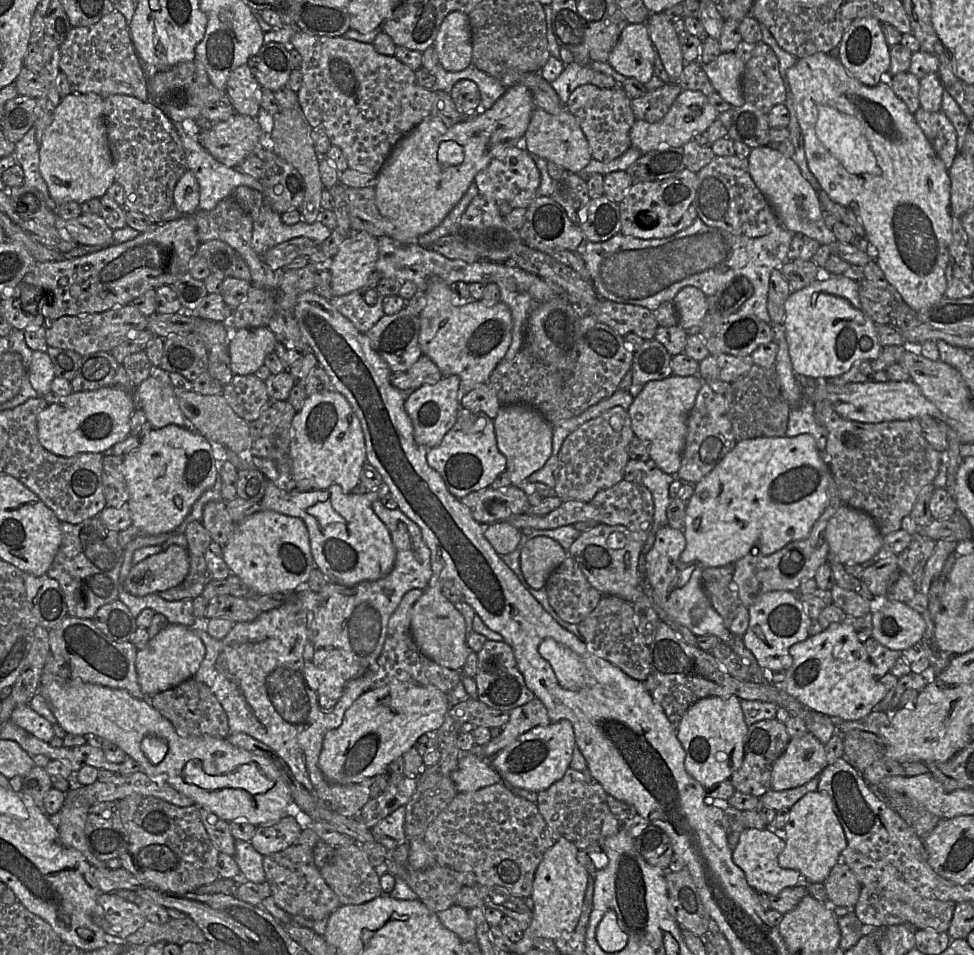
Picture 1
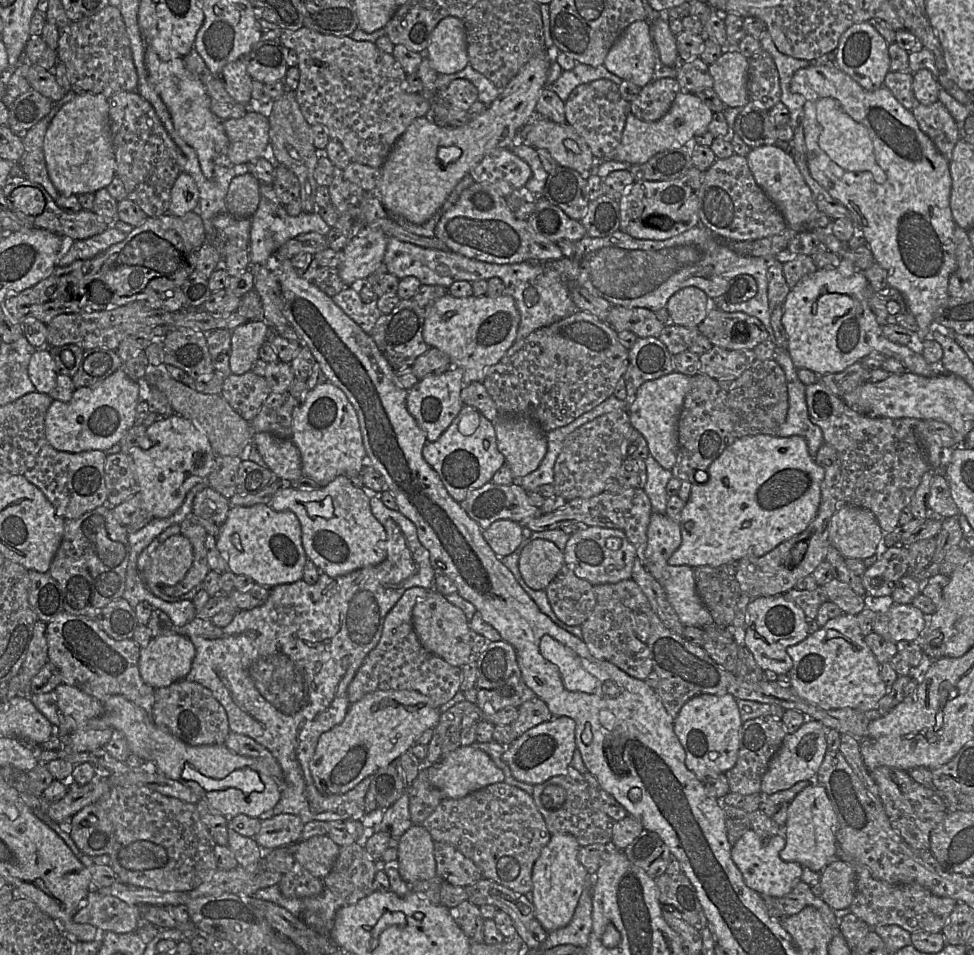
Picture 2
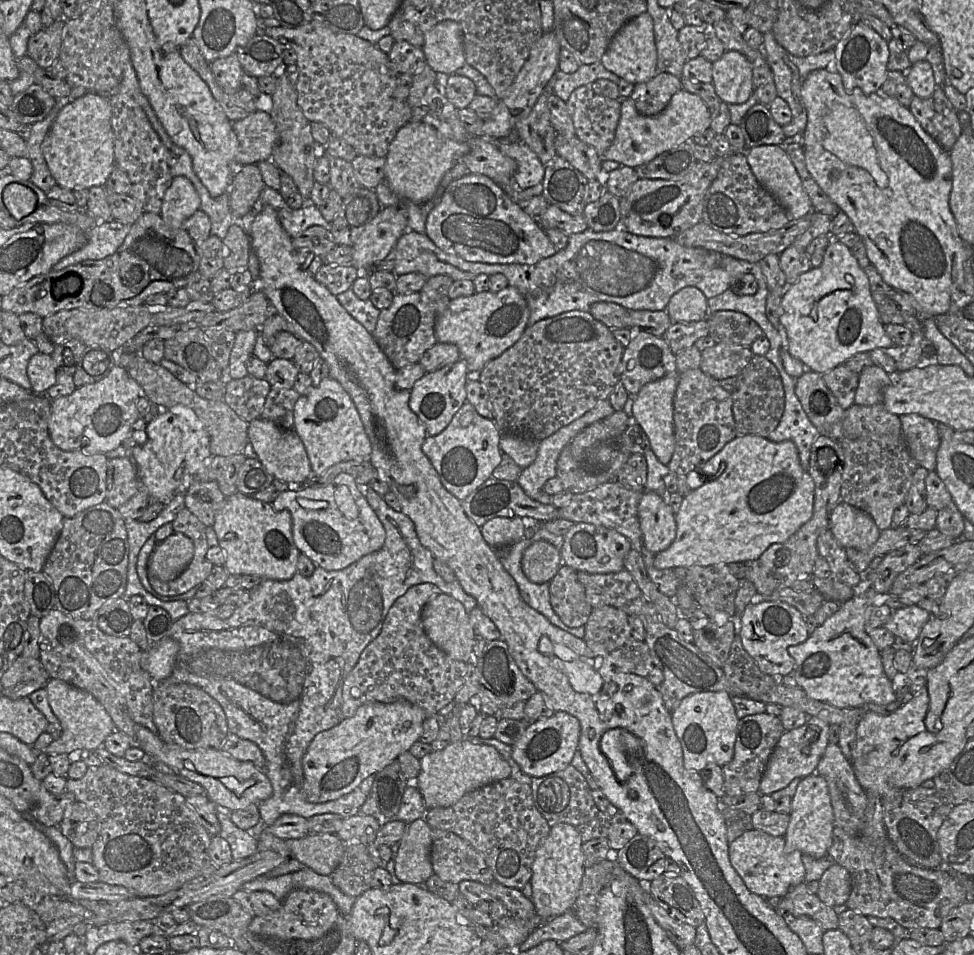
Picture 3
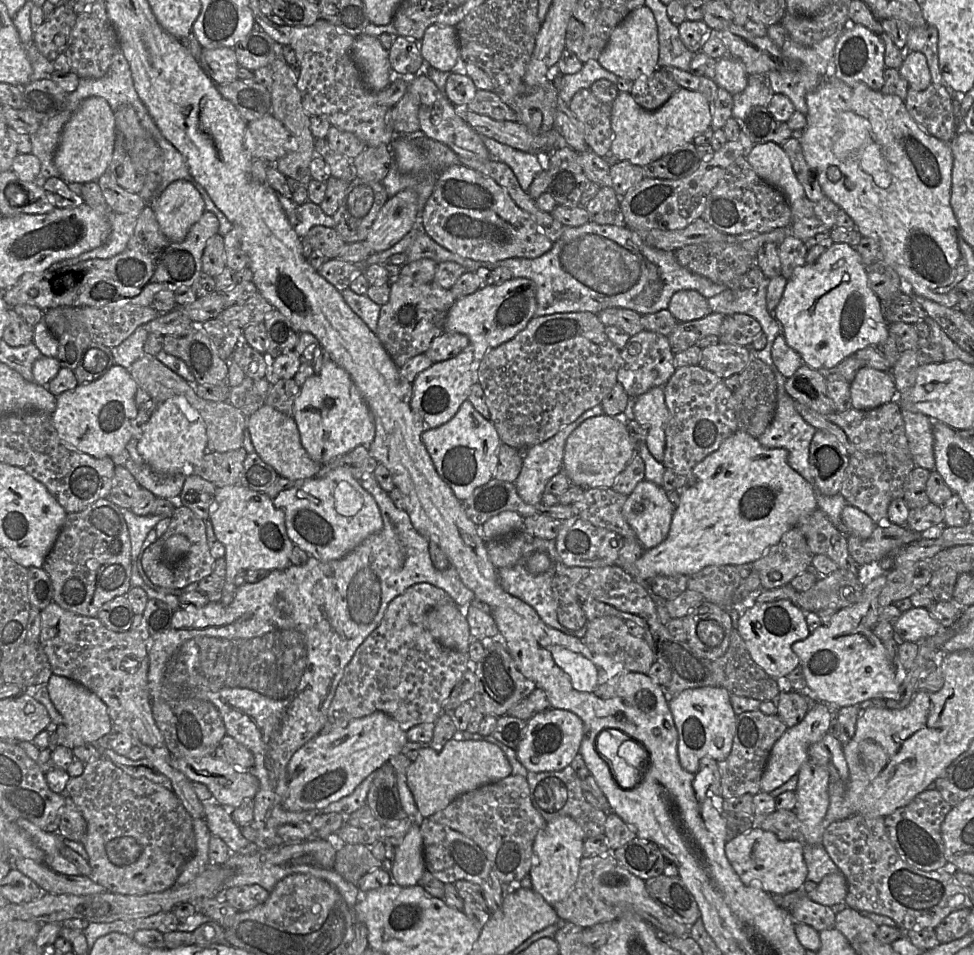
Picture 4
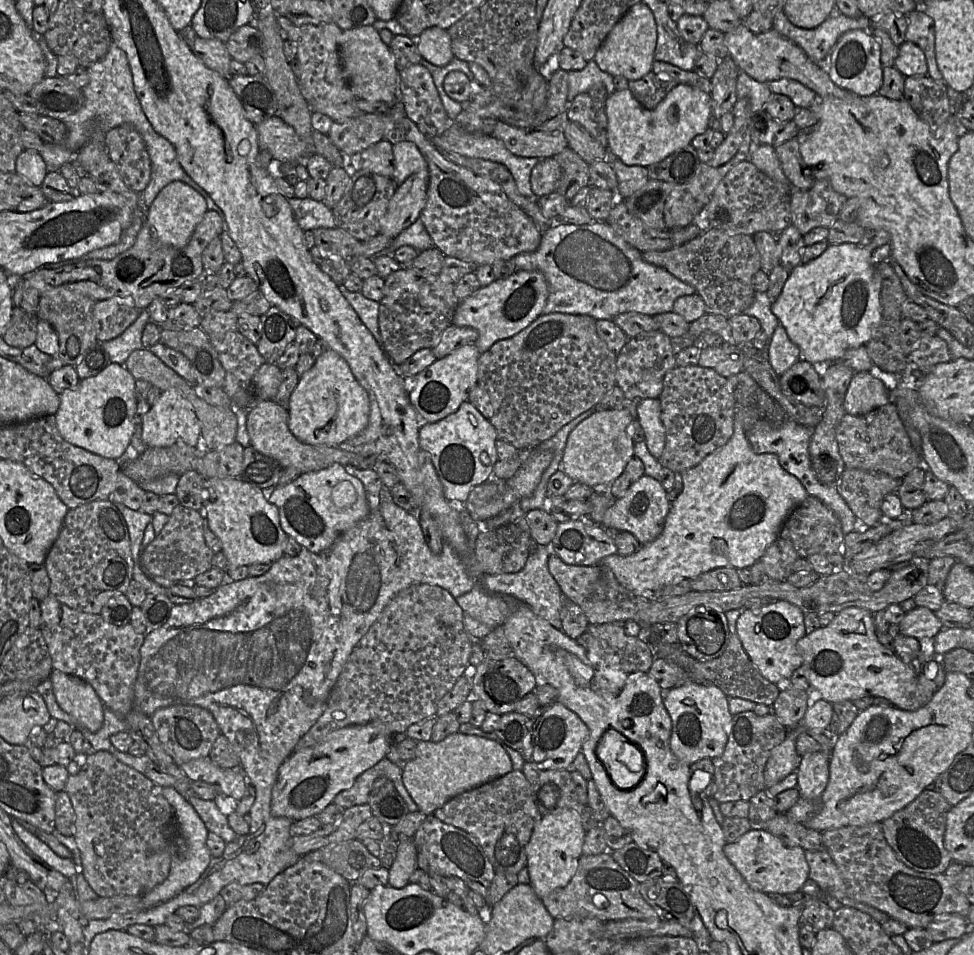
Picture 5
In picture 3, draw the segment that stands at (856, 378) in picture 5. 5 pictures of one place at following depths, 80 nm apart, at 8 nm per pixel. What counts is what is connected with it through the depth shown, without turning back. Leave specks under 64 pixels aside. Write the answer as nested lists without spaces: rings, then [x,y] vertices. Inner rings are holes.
[[[872,365],[859,374],[854,403],[860,406],[871,406],[882,403],[884,389],[893,382],[898,372],[888,374],[883,368]]]

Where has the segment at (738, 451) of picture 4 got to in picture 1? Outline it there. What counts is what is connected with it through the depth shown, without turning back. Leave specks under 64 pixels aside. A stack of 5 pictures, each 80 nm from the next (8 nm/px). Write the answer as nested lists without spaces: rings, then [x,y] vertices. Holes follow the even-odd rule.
[[[810,434],[758,437],[737,442],[715,468],[694,485],[693,494],[686,503],[683,529],[686,547],[680,561],[698,563],[702,567],[723,567],[734,564],[752,551],[769,556],[793,541],[806,539],[828,505],[831,476],[827,459],[819,452]]]

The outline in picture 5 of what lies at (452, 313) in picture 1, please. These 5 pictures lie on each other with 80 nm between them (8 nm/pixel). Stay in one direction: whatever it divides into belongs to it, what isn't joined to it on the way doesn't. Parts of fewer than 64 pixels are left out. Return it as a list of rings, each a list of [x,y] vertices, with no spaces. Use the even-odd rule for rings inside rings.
[[[516,271],[508,278],[495,279],[461,300],[454,312],[452,324],[475,329],[478,332],[475,345],[482,354],[495,342],[513,337],[542,315],[547,298],[548,284],[541,272]]]

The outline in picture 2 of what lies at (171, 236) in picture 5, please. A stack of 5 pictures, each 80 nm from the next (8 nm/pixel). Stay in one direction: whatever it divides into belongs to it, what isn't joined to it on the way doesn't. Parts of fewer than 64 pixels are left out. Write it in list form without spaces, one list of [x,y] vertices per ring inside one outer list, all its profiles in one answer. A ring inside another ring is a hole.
[[[181,172],[171,189],[168,213],[182,217],[189,212],[196,211],[199,206],[199,192],[193,178]]]

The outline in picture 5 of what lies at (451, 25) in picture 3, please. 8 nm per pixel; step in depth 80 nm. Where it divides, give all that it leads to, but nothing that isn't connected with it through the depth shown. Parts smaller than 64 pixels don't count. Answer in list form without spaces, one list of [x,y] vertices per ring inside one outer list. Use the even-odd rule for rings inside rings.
[[[431,27],[424,30],[418,38],[411,38],[415,41],[419,53],[422,58],[427,60],[433,65],[436,66],[446,66],[454,58],[454,54],[451,49],[451,38],[447,30],[439,27]]]

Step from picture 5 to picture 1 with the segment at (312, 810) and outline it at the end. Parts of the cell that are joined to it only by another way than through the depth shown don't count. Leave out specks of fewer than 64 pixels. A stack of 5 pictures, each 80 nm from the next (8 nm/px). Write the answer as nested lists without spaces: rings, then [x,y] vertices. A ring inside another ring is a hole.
[[[393,681],[371,689],[346,710],[339,727],[325,734],[319,768],[329,782],[341,785],[374,777],[393,760],[416,747],[421,735],[438,730],[449,708],[448,694],[433,685]]]

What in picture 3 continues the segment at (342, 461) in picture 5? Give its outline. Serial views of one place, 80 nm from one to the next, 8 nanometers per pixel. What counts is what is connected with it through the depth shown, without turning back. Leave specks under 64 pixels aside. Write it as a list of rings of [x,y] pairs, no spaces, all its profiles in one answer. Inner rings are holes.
[[[257,418],[248,423],[248,440],[259,461],[276,479],[298,484],[313,475],[304,444],[293,429],[285,430],[272,421]]]

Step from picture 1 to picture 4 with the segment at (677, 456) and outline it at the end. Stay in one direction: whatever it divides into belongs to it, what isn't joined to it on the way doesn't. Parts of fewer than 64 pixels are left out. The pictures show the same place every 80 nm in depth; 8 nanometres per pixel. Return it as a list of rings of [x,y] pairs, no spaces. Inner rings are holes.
[[[664,386],[653,387],[636,398],[633,412],[635,420],[647,432],[646,446],[658,462],[665,450],[665,427],[669,412],[665,404]]]

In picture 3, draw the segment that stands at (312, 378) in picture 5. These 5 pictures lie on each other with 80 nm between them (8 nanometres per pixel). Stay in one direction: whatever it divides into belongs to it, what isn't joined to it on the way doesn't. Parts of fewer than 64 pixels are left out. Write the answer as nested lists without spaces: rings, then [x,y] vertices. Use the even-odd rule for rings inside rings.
[[[330,376],[323,378],[318,386],[312,385],[306,394],[299,397],[294,405],[293,430],[304,444],[314,476],[323,474],[328,468],[340,462],[369,460],[371,443],[354,402],[341,384]]]

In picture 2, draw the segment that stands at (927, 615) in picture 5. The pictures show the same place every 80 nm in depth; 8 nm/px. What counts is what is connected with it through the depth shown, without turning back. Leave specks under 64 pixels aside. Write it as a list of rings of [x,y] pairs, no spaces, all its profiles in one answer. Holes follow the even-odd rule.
[[[894,604],[889,611],[878,614],[873,632],[893,643],[917,641],[926,627],[926,615],[912,604]]]

